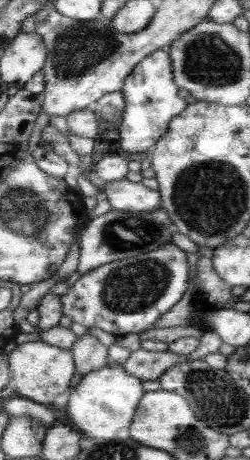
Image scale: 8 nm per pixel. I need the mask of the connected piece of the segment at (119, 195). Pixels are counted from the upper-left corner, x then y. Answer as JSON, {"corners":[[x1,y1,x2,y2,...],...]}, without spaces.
{"corners":[[120,179,103,184,102,192,112,209,117,211,150,212,160,207,157,191,144,187,141,182]]}

